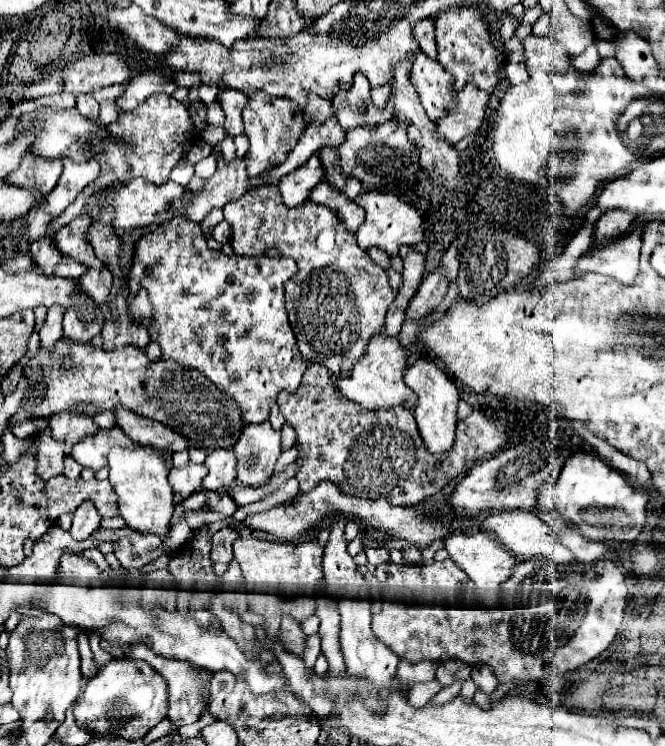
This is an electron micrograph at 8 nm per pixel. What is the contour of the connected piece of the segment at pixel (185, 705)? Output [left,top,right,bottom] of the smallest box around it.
[123,641,203,727]

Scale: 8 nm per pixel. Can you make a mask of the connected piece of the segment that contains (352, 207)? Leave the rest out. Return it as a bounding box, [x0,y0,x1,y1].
[309,181,365,233]

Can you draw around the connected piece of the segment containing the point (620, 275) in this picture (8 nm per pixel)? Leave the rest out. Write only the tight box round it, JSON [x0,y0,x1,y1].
[575,227,641,285]

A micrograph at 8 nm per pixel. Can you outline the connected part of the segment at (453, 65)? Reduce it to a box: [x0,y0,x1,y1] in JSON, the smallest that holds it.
[435,7,499,91]

